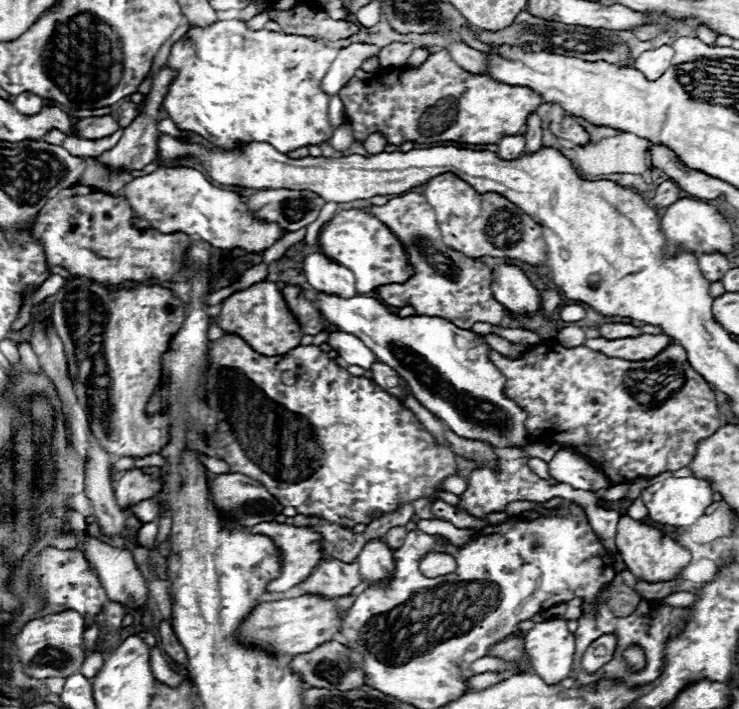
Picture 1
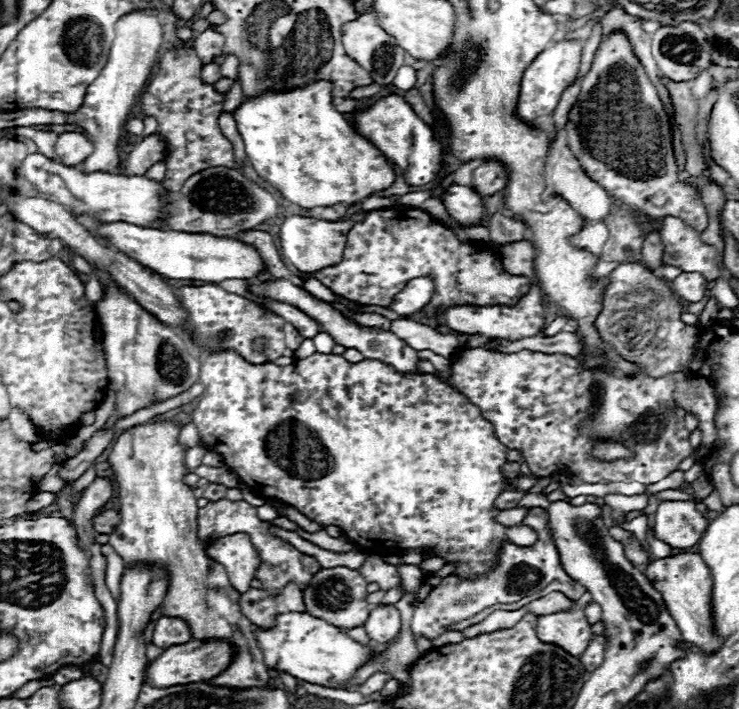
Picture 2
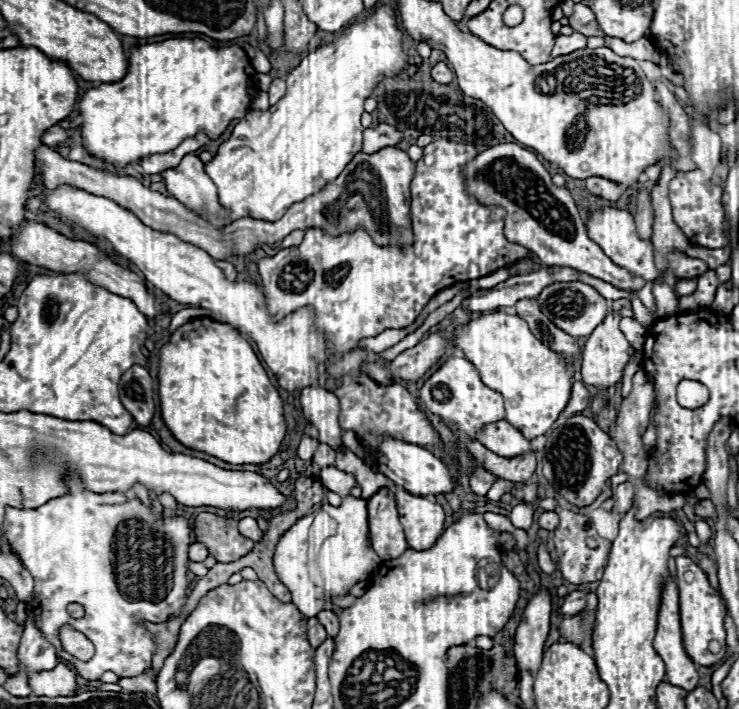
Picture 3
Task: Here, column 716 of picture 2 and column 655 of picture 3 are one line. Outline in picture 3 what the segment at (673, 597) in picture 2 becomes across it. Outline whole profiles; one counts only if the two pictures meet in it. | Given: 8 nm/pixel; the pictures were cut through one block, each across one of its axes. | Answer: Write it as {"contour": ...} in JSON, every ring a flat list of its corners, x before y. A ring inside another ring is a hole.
{"contour":[[668,580,664,584,654,648,666,662,666,682,680,686,688,692,698,686,696,664,686,654,684,640,682,640,678,588,676,588,674,580]]}

